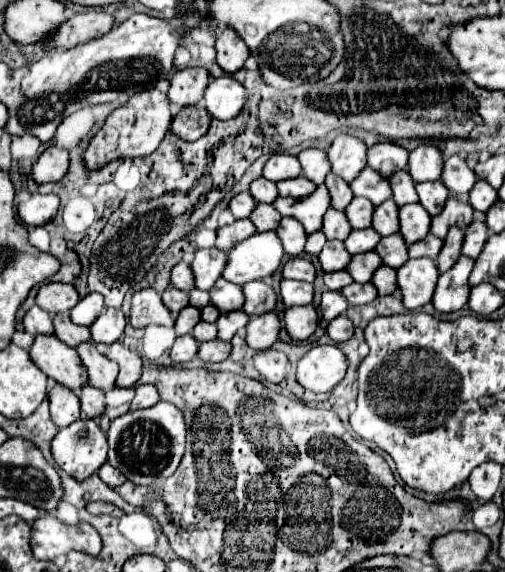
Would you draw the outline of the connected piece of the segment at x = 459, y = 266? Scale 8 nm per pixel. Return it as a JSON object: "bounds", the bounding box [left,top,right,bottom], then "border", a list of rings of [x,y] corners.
{"bounds":[432,256,474,312],"border":[[[460,256],[458,262],[444,274],[436,284],[436,292],[432,296],[432,304],[438,312],[456,312],[468,302],[468,274],[472,270],[474,260]]]}

